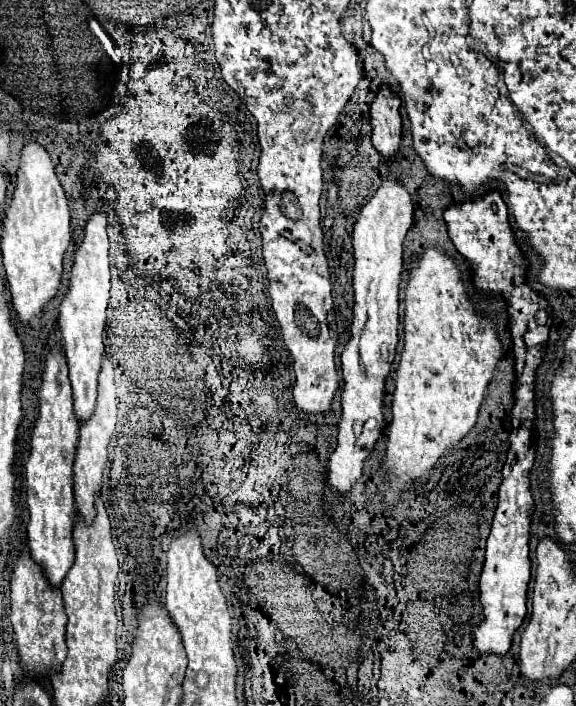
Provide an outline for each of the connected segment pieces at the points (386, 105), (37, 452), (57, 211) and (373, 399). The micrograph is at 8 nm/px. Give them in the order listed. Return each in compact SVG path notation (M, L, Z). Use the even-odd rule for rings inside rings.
M381 87L377 99L373 101L371 113L371 139L375 149L381 153L385 161L391 161L401 145L401 115L399 115L399 97L389 89Z
M55 347L47 355L43 385L39 391L39 417L31 437L31 455L25 465L27 475L27 505L29 505L29 551L33 561L41 567L47 583L59 589L67 571L73 565L73 527L75 527L75 499L73 499L73 459L79 441L79 421L73 413L71 383L67 377L67 361Z
M27 143L23 147L17 187L13 193L13 201L5 213L1 233L3 265L7 271L11 303L17 313L17 321L23 327L27 327L33 317L39 317L43 313L43 307L55 297L61 285L61 263L69 247L69 239L71 231L67 197L53 171L51 157L39 143Z
M393 177L377 189L377 193L361 209L359 219L355 223L355 231L353 231L353 249L355 249L353 325L351 325L351 339L341 355L343 379L345 379L345 389L341 395L343 415L341 415L341 423L339 423L337 449L331 455L329 473L327 473L327 487L333 489L337 497L345 497L351 491L351 487L359 481L359 477L363 475L363 463L369 457L369 453L373 451L375 441L379 439L381 429L385 425L383 423L383 389L385 389L385 379L391 371L391 363L395 359L395 347L397 347L397 339L399 339L397 327L399 327L399 283L401 283L401 269L403 269L403 239L411 225L413 225L411 195ZM357 421L363 421L359 431L355 429Z

